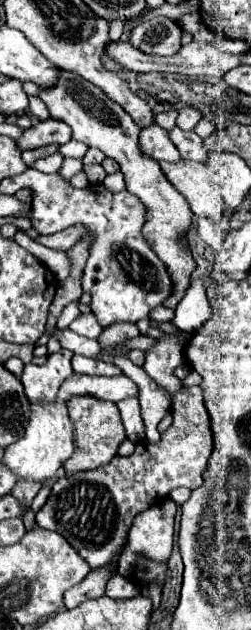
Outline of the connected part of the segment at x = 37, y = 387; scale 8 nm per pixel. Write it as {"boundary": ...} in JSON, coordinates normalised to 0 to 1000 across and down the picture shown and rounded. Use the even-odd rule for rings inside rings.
{"boundary":[[[247,554],[231,560],[207,560],[183,573],[183,579],[135,579],[112,576],[88,592],[88,611],[104,617],[104,627],[127,640],[223,640],[223,627],[239,611],[295,592],[279,570],[287,557]]]}

